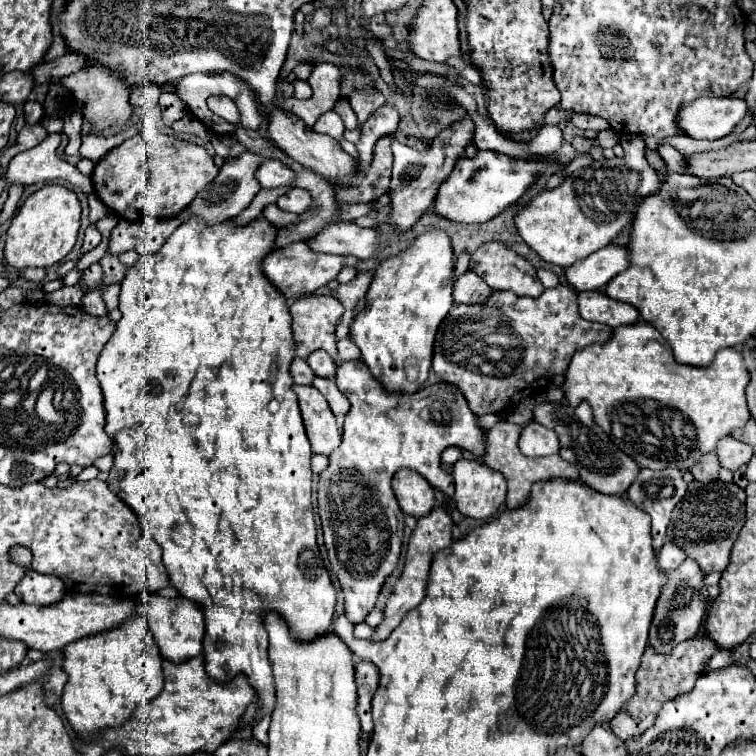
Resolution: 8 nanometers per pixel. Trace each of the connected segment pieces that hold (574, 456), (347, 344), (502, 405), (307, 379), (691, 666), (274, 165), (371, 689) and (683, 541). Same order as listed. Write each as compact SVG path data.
M544 402L534 408L534 420L558 434L560 456L578 470L580 480L592 490L602 494L626 494L634 478L638 478L640 466L626 456L602 428L598 428L590 404L580 402L578 406L552 406L550 402Z
M342 338L338 340L338 352L342 356L342 360L358 360L358 346L354 346L354 342L350 342L350 338Z
M556 286L552 290L544 290L540 298L516 296L512 292L492 292L492 296L484 304L476 306L454 306L444 322L438 328L434 342L434 360L432 370L442 382L456 386L468 400L472 412L476 416L484 414L500 414L506 412L518 396L532 394L550 384L552 376L566 374L566 368L576 350L606 344L614 330L604 324L594 324L578 314L576 292L570 286Z
M294 358L290 372L292 372L296 384L312 384L312 380L314 380L314 372L310 370L308 362L302 360L302 358Z
M696 634L694 638L688 638L674 646L674 650L670 650L668 654L658 654L652 646L648 646L642 656L642 664L636 672L636 696L610 720L612 732L622 740L630 740L644 734L646 728L652 726L664 702L674 700L694 688L694 682L698 680L698 676L702 674L716 650L718 644L714 644L714 640L708 638L708 634Z
M266 160L258 168L258 182L262 188L280 188L280 186L292 186L294 184L294 170L290 170L280 160Z
M358 664L356 666L356 684L358 684L358 716L364 732L372 732L372 714L370 714L370 702L372 696L378 690L380 674L374 664Z
M690 482L686 496L676 504L668 526L668 540L678 544L688 558L694 558L708 572L724 572L730 564L730 550L744 526L744 490L734 482Z

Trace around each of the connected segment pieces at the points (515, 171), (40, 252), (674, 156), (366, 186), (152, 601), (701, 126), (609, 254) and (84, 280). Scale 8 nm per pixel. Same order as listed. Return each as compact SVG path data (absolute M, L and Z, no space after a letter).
M478 150L474 158L460 158L456 168L440 186L438 196L434 200L434 210L450 220L466 222L466 224L484 224L502 214L506 208L514 206L536 180L544 176L546 170L552 174L564 170L556 158L548 160L516 160L506 154L498 154L492 150Z
M60 184L42 186L24 200L20 210L12 218L4 246L6 262L18 270L24 270L28 266L48 268L52 264L62 262L76 244L80 230L80 216L82 216L82 206L72 190Z
M666 139L659 140L659 142L660 148L658 148L658 152L666 160L668 170L672 170L672 172L686 172L686 160L684 160L684 156L678 150L670 148Z
M400 132L388 134L382 140L376 142L374 148L374 160L370 164L370 170L358 180L356 188L336 188L336 198L338 202L350 204L350 202L372 202L380 198L384 192L390 188L390 178L392 178L392 142L398 140L408 140L410 146L414 146L414 138L402 138Z
M152 594L144 600L140 606L142 614L148 620L148 626L154 634L154 640L160 646L162 658L168 658L174 664L186 662L198 654L202 654L202 640L204 640L204 610L198 608L196 602L190 602L188 598L164 598L158 594Z
M698 98L678 112L680 128L698 140L718 140L728 136L748 114L746 100L740 98Z
M610 244L566 268L566 278L576 290L598 290L628 266L630 250L626 246Z
M98 262L92 264L88 270L84 270L84 274L82 274L78 284L84 288L84 294L100 288L104 284L104 270L102 270L102 266Z

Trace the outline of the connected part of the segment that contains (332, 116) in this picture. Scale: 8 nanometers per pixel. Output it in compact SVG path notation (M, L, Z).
M330 110L330 112L324 112L324 114L318 118L318 122L314 124L314 130L320 132L320 134L328 134L328 136L332 136L334 140L342 140L346 128L344 128L344 122L340 120L340 116Z

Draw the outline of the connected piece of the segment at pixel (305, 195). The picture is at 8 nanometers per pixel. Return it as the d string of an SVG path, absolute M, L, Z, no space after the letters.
M290 188L286 194L282 194L278 198L278 208L286 210L286 212L294 212L294 214L302 214L312 206L312 198L308 190L302 188Z

